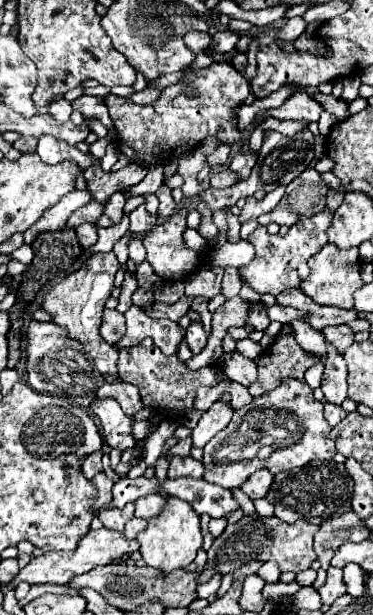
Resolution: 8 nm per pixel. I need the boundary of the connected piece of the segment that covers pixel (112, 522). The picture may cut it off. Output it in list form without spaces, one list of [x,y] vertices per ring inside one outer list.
[[[128,503],[124,509],[106,507],[98,513],[98,519],[104,523],[104,527],[112,531],[124,531],[124,523],[132,517],[134,517],[134,503]]]

